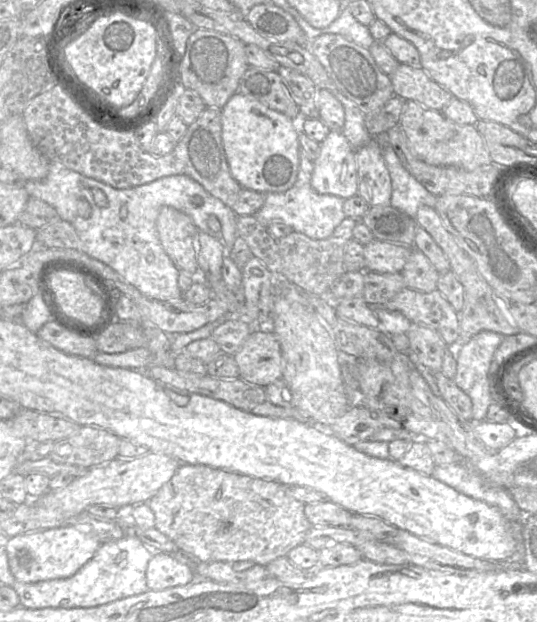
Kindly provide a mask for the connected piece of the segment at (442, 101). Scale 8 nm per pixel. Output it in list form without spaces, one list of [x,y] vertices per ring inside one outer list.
[[[400,64],[389,77],[395,96],[416,101],[436,111],[441,112],[455,98],[431,79],[420,66]]]

